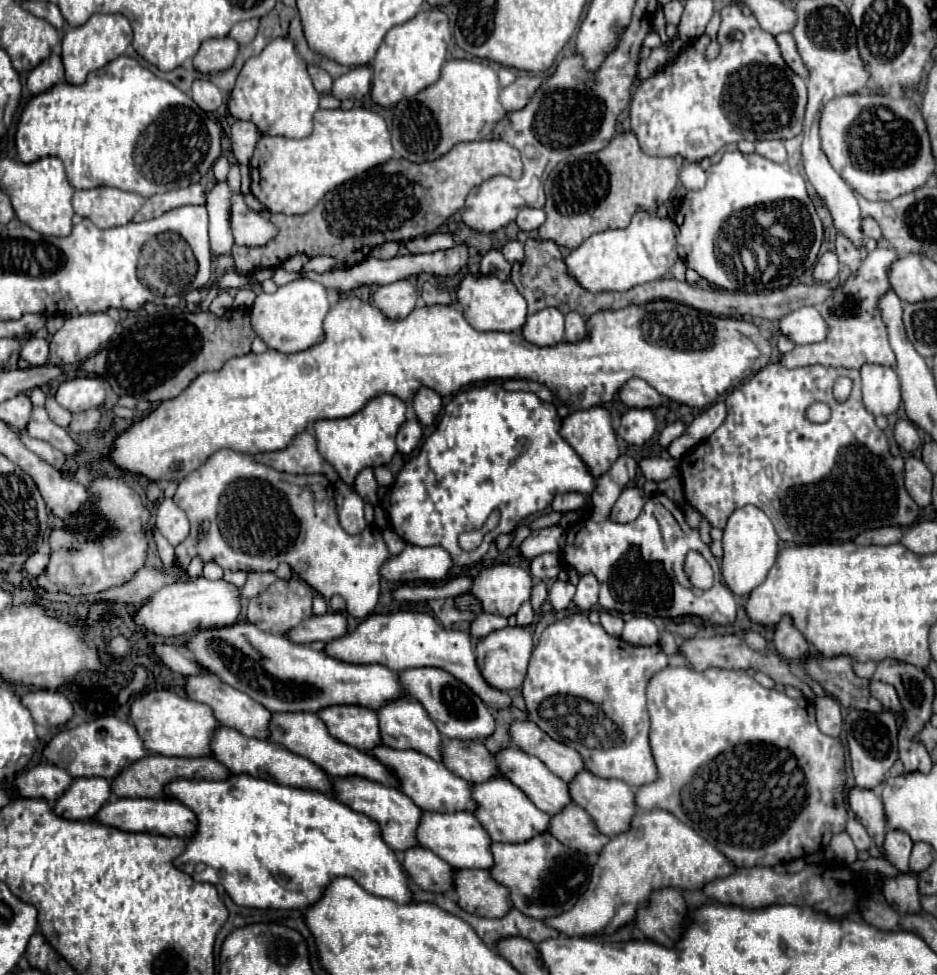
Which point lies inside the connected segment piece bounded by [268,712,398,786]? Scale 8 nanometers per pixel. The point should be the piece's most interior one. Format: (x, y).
(304, 734)

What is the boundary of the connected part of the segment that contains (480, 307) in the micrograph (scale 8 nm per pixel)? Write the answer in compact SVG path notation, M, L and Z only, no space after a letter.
M468 272L456 290L458 302L462 306L462 312L466 320L476 328L476 330L502 330L502 332L512 332L522 328L522 322L526 320L526 300L522 294L516 290L516 286L508 280L500 280L494 274L472 274Z

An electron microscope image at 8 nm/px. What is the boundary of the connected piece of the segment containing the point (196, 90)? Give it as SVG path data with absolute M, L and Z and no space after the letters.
M196 80L192 84L190 96L206 112L218 110L222 106L222 102L224 102L224 92L218 86L214 86L210 80Z

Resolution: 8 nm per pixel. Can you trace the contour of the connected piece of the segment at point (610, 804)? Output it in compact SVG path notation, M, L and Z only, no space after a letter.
M580 770L574 776L574 780L568 782L568 792L570 792L570 798L590 814L598 832L602 832L606 836L614 836L614 834L620 834L622 830L626 830L626 826L630 826L630 818L636 814L634 792L622 780L604 780L604 778L592 776L586 770Z

